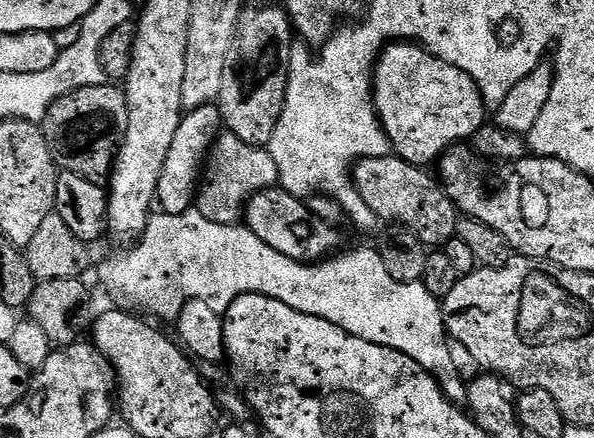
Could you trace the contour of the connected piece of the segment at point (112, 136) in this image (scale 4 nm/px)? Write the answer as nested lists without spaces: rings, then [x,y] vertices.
[[[106,84],[83,88],[61,98],[47,112],[40,127],[58,171],[105,184],[108,183],[113,166],[117,163],[117,154],[125,143],[128,123],[129,109],[125,103],[124,89]]]

